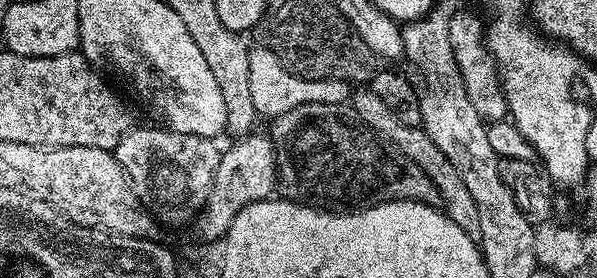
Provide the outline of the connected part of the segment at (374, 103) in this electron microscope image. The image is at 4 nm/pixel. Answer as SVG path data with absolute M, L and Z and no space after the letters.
M369 88L356 90L359 91L356 94L354 91L350 95L349 105L357 112L360 120L370 130L375 131L380 139L390 143L402 157L417 164L417 168L421 168L421 172L425 172L425 176L429 176L429 180L433 180L433 184L437 184L437 192L441 192L441 200L443 201L441 209L449 220L453 220L453 224L457 224L457 228L461 228L469 235L478 235L477 204L473 201L473 195L469 192L469 188L465 188L465 180L461 180L461 172L457 172L457 168L453 168L453 164L449 164L449 156L445 156L445 152L441 152L441 148L437 148L437 144L433 144L433 140L429 140L429 136L424 132L422 126L401 124L401 120L397 120L397 116L393 116L393 112L389 112L389 107L379 99L377 92L373 92Z

